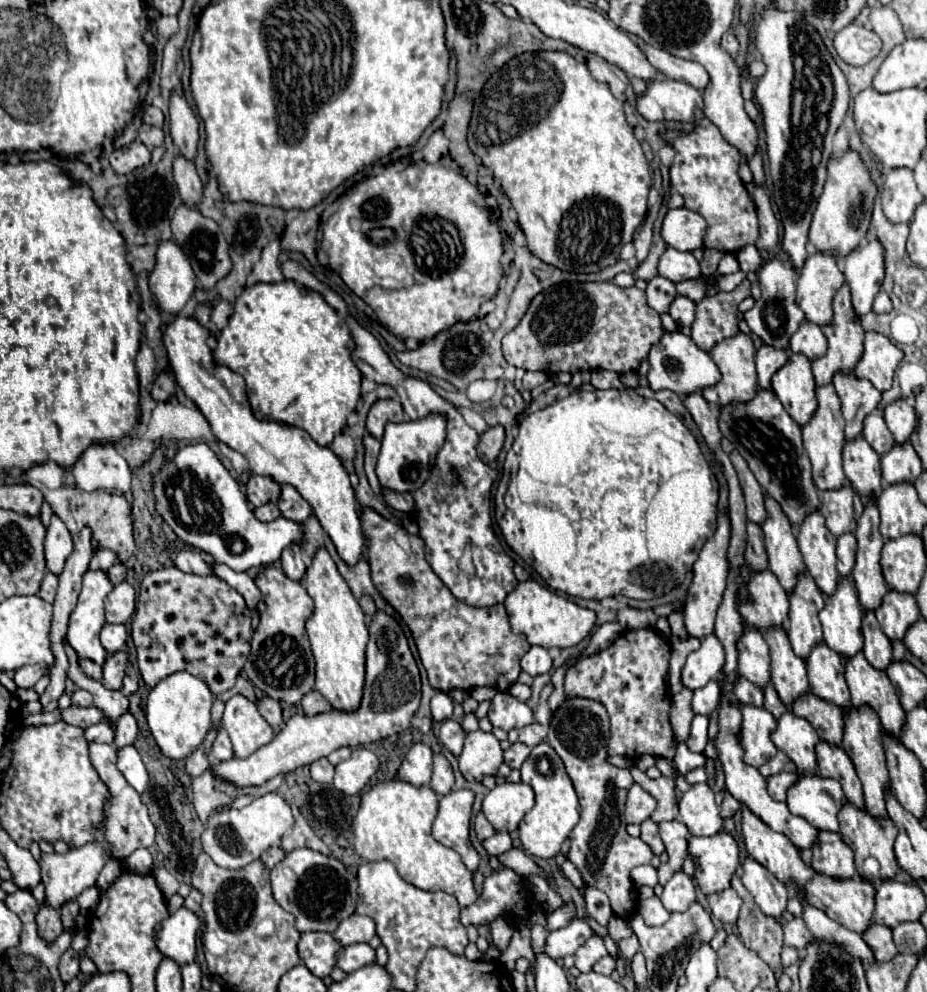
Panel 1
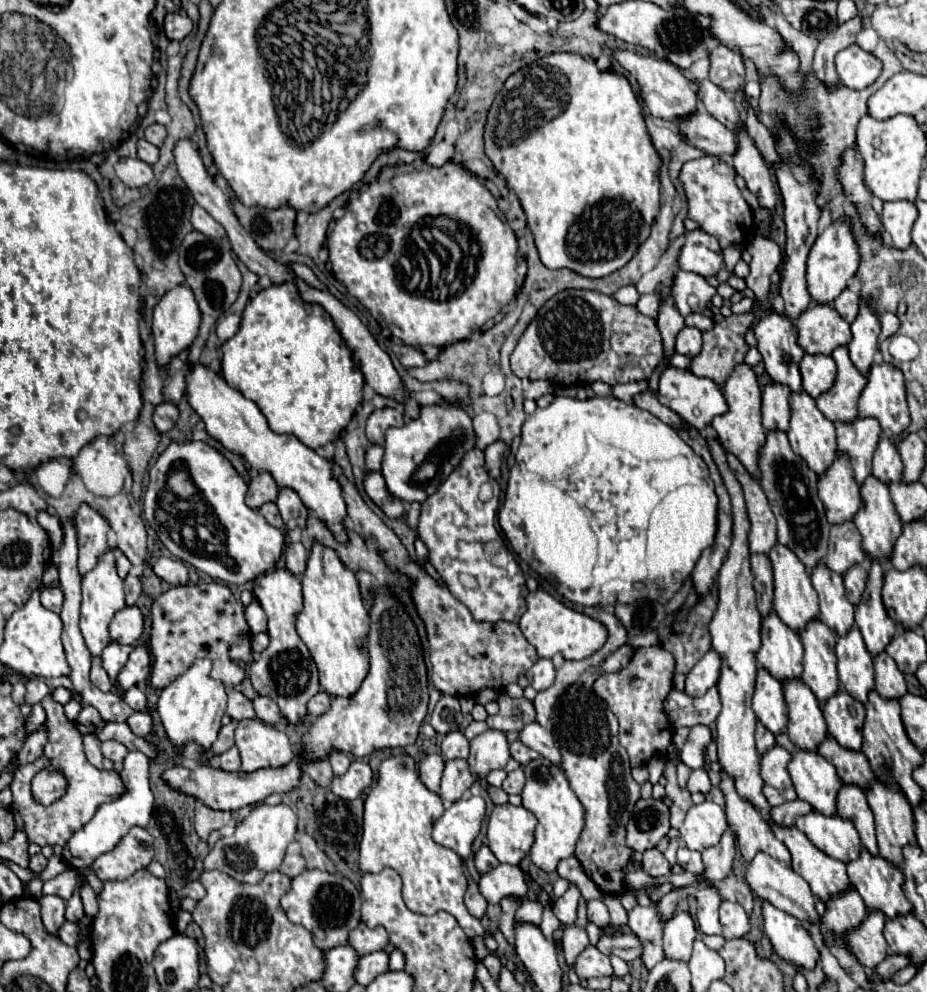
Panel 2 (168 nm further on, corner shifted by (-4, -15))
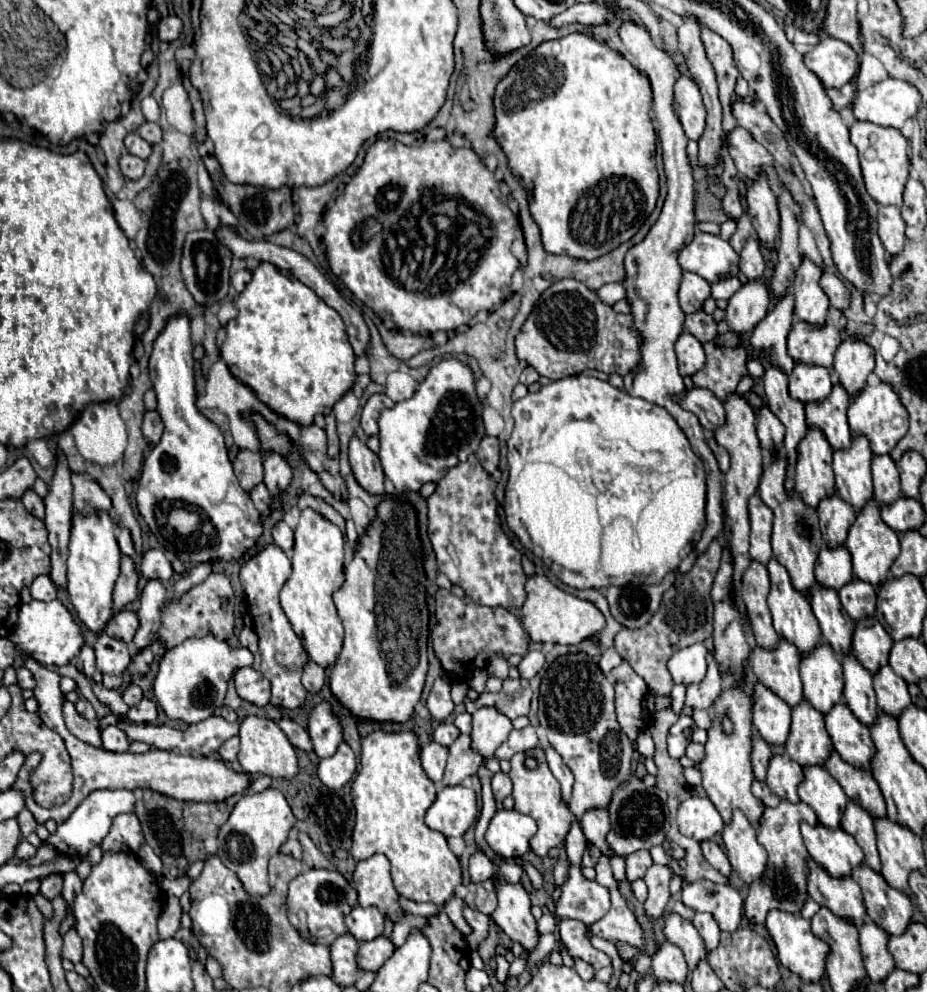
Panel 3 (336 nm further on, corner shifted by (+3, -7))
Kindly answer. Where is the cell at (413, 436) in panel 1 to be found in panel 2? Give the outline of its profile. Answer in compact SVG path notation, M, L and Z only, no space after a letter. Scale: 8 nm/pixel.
M451 403L449 407L421 407L421 415L417 419L407 421L399 429L387 429L381 475L385 477L391 495L409 503L423 503L429 495L433 495L439 489L441 481L447 479L451 469L455 469L455 463L459 463L463 453L467 453L471 447L475 447L471 417L465 411L461 411L459 405Z

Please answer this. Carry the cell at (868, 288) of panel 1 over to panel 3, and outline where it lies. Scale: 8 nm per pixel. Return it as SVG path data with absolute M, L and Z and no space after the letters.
M854 337L844 339L834 355L834 375L850 399L854 399L864 387L868 375L874 371L874 349L866 341Z

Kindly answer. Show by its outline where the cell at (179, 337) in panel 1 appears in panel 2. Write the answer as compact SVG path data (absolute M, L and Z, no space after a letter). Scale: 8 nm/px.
M195 363L189 367L189 373L185 377L187 383L187 399L193 411L203 419L207 433L217 439L227 451L241 455L249 467L257 469L259 473L267 471L275 479L279 487L293 489L305 507L315 511L315 515L325 523L325 527L333 533L333 537L339 543L347 543L347 529L345 529L345 517L347 517L347 505L343 499L343 487L339 479L333 475L331 461L317 455L313 449L305 447L295 435L277 435L269 429L265 415L259 411L259 407L243 397L241 391L229 387L225 379L211 371L209 367Z

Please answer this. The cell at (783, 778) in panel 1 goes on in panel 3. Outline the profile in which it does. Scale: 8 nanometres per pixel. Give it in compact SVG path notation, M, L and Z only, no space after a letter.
M780 801L778 807L768 807L764 809L760 821L758 821L758 841L766 847L768 851L768 863L766 863L766 871L762 873L760 879L750 883L750 891L748 897L744 901L744 917L754 923L754 925L764 925L766 923L766 915L772 909L780 909L792 915L800 915L808 891L808 851L804 847L802 835L800 835L800 823L806 821L812 827L818 823L816 813L806 805L806 803L788 803L788 801Z

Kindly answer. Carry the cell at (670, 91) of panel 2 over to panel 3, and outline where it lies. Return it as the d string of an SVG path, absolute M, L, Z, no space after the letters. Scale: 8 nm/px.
M684 75L676 81L676 111L680 111L680 121L688 139L698 141L706 127L706 109L698 85Z

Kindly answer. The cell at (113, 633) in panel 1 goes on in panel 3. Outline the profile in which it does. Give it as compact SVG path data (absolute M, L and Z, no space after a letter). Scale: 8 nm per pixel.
M100 633L94 651L96 665L106 675L120 675L130 665L130 647L120 639L108 637L106 633Z

